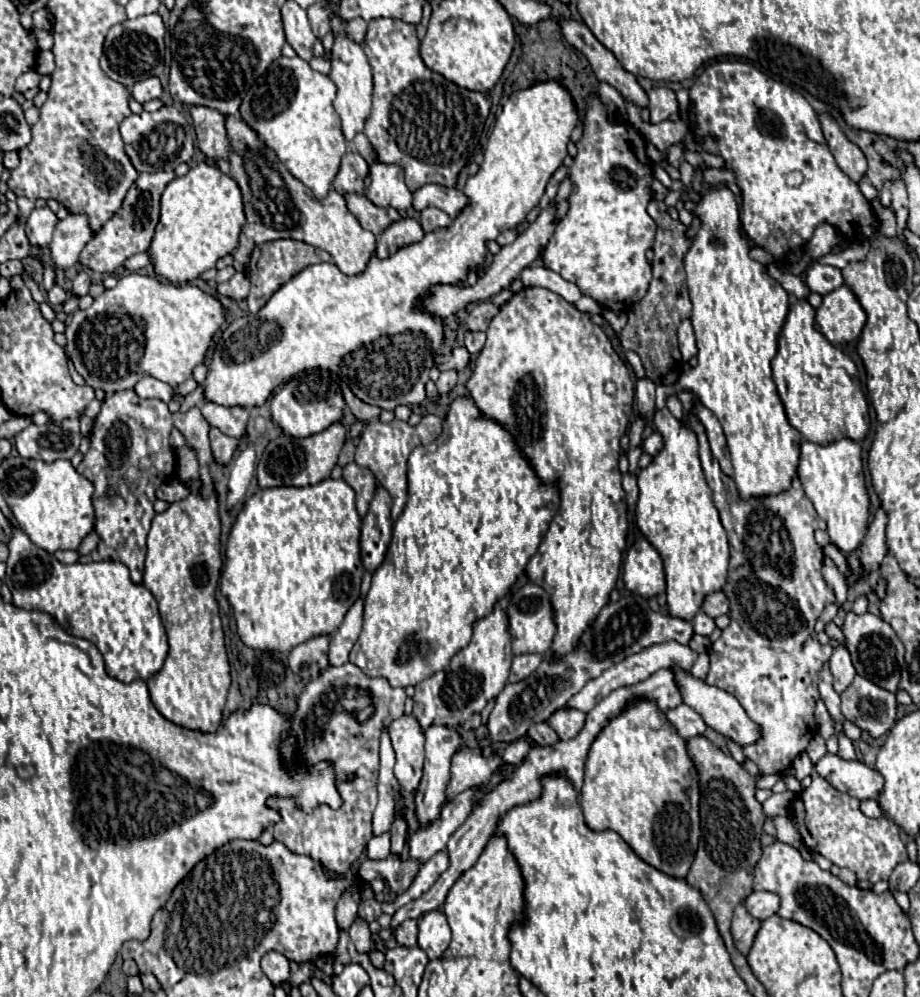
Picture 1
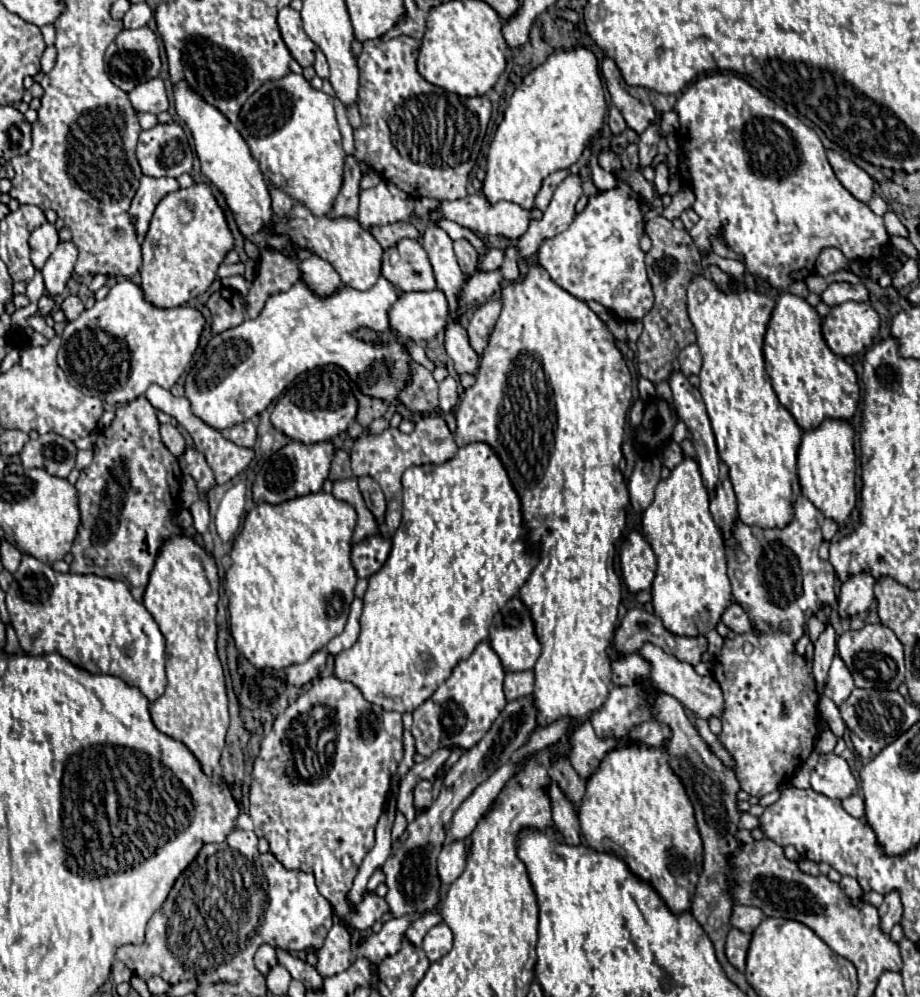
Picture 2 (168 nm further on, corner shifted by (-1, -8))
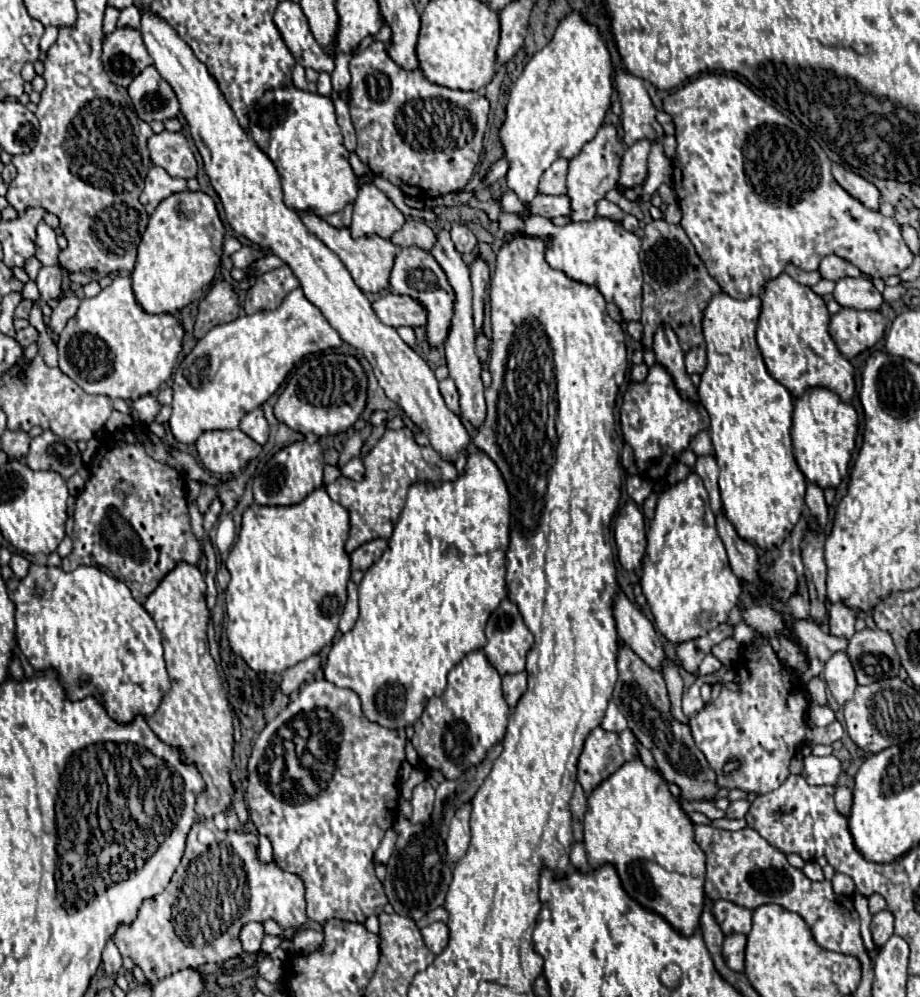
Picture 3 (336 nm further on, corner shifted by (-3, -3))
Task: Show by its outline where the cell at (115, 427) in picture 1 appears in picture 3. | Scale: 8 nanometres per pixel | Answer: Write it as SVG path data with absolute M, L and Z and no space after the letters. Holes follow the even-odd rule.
M119 430L111 434L111 438L113 446L105 448L105 452L97 452L89 468L89 480L85 482L81 494L75 498L73 552L63 558L61 568L71 572L77 566L97 566L125 582L133 598L143 604L145 598L157 588L165 572L169 572L179 560L197 564L201 556L201 544L197 542L189 524L185 478L175 468L153 460L145 452L145 446L135 430Z

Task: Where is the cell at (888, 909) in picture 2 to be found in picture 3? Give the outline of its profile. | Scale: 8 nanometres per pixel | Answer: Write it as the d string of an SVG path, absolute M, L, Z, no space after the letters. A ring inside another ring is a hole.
M881 910L877 914L873 914L873 922L871 922L871 936L873 936L873 942L877 946L883 946L891 934L893 934L893 924L895 924L895 918L891 916L891 912Z

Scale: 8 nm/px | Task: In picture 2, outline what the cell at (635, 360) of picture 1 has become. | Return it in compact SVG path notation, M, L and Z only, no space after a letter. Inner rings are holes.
M697 275L693 277L689 289L689 319L693 321L695 325L695 333L697 333L697 345L701 349L701 355L703 355L703 367L701 367L701 373L699 373L699 379L701 379L701 385L699 385L699 391L701 391L701 397L705 401L705 407L707 407L707 415L711 419L711 427L713 427L713 435L715 435L715 441L717 441L717 451L719 451L719 459L729 467L729 479L731 479L731 485L733 485L733 491L737 495L737 517L741 523L745 525L755 525L755 527L761 527L761 529L783 529L789 525L789 521L793 519L793 503L799 495L799 479L797 479L797 447L801 443L801 427L795 423L793 415L779 403L773 387L771 387L771 381L769 381L769 375L765 373L765 361L763 361L763 335L765 335L765 329L767 329L767 323L769 323L769 313L773 313L773 305L775 301L769 297L769 295L763 295L763 293L755 293L755 291L739 291L739 289L733 289L731 293L723 293L719 291L711 279L705 279L703 275Z

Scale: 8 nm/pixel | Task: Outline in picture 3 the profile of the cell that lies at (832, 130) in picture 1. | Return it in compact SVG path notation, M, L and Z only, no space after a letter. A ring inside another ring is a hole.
M833 164L833 178L853 196L857 198L861 204L865 204L867 208L871 210L877 210L879 208L879 190L869 182L865 180L863 176L851 172L851 170L845 170L841 164Z

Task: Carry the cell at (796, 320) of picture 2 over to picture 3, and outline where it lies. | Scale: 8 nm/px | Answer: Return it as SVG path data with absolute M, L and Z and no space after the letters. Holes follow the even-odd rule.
M781 274L767 282L761 300L763 308L757 322L757 344L769 374L783 384L793 398L803 396L809 388L827 388L843 402L851 402L855 394L853 366L829 336L829 312L823 298L809 286L797 284L789 274Z

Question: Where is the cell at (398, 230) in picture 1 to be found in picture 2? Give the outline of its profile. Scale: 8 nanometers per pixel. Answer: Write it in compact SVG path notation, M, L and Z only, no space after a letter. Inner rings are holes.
M409 239L399 241L397 247L385 251L383 277L395 287L397 293L437 289L425 249L421 243Z

